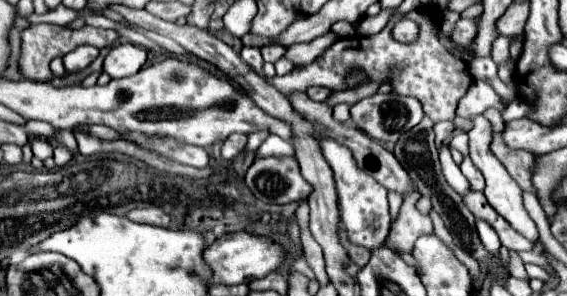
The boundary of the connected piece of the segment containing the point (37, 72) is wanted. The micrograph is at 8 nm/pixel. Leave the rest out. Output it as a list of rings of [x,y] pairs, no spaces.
[[[38,23],[38,25],[28,25],[22,31],[22,53],[18,59],[18,71],[24,79],[34,79],[34,81],[52,81],[52,71],[48,69],[50,61],[54,57],[64,57],[66,53],[74,51],[80,45],[94,45],[96,49],[110,47],[118,39],[116,31],[110,29],[96,29],[96,27],[82,27],[82,29],[68,29],[68,27],[58,27],[50,23]]]

